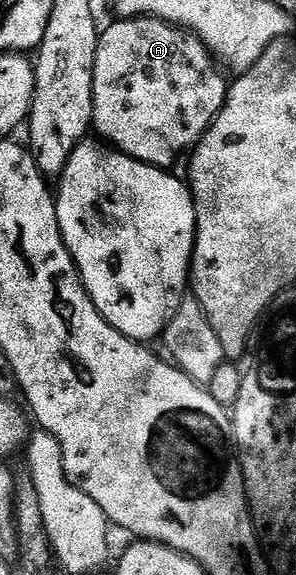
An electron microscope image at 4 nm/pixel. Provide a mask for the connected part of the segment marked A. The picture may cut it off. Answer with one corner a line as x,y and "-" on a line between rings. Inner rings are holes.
157,16
116,18
108,29
101,31
94,58
92,127
95,135
130,158
155,168
175,169
176,159
183,152
191,153
222,110
230,83
224,75
225,69
216,57
187,28
167,24

